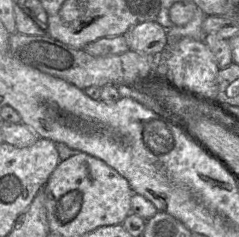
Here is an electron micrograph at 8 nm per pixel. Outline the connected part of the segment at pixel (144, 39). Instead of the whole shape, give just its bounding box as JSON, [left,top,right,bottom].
[125,21,168,56]

